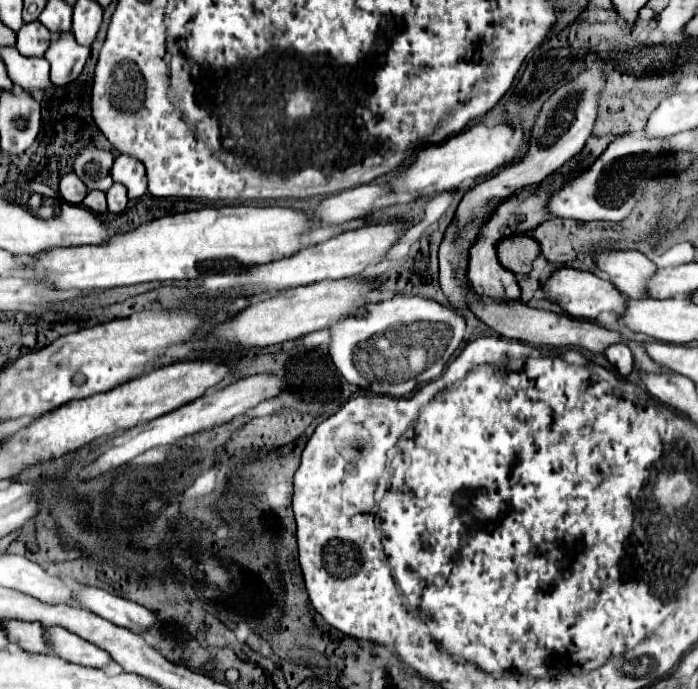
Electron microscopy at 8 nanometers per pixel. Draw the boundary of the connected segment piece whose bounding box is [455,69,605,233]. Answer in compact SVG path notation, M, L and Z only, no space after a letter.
M585 69L575 81L563 85L549 97L549 101L545 101L533 125L527 155L519 163L511 163L509 167L505 167L495 177L475 185L461 199L455 213L455 227L459 229L459 233L463 233L463 229L467 229L473 223L483 223L499 201L515 195L525 185L541 183L543 177L549 177L551 173L561 169L561 165L571 161L583 149L597 117L597 95L603 91L603 87L605 73L601 69Z

